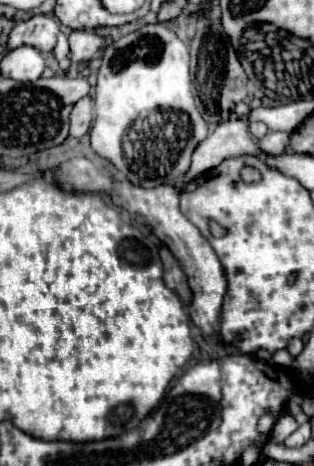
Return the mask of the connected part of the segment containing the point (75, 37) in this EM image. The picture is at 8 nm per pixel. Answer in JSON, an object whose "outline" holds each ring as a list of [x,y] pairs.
{"outline":[[[74,30],[69,35],[69,58],[72,62],[86,62],[94,58],[105,42],[94,30]]]}

